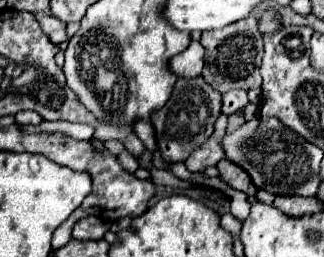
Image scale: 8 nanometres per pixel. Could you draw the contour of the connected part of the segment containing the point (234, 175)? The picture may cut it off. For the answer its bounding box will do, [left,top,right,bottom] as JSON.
[217,158,257,196]

